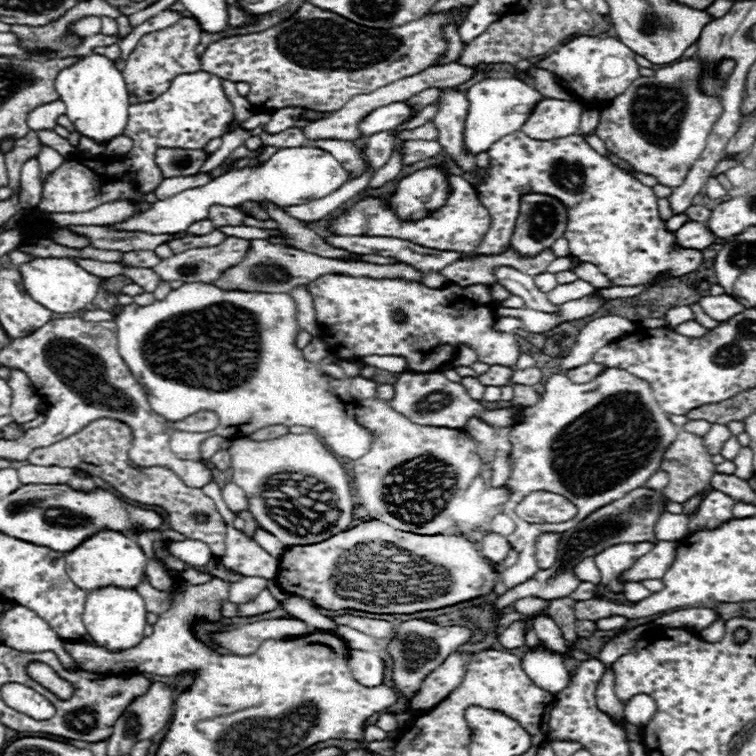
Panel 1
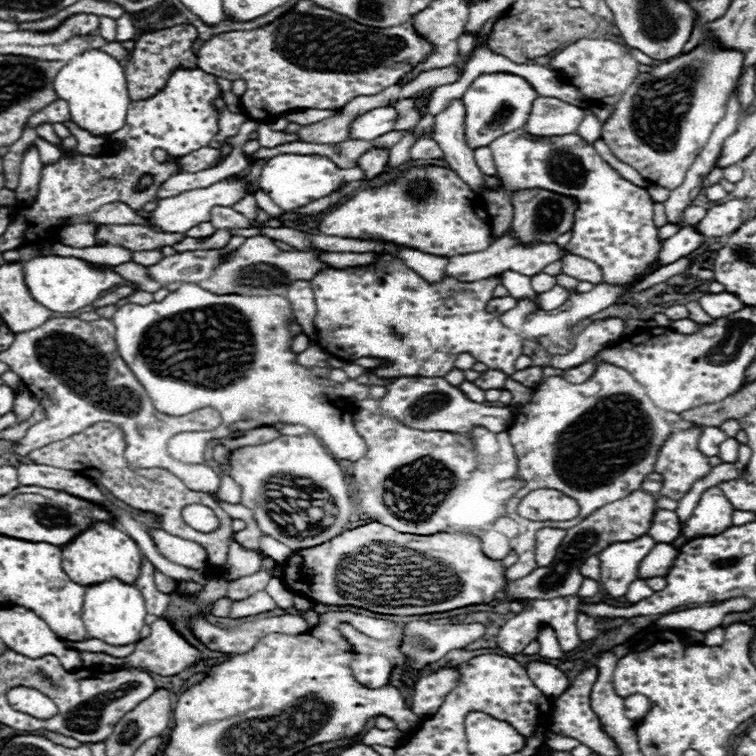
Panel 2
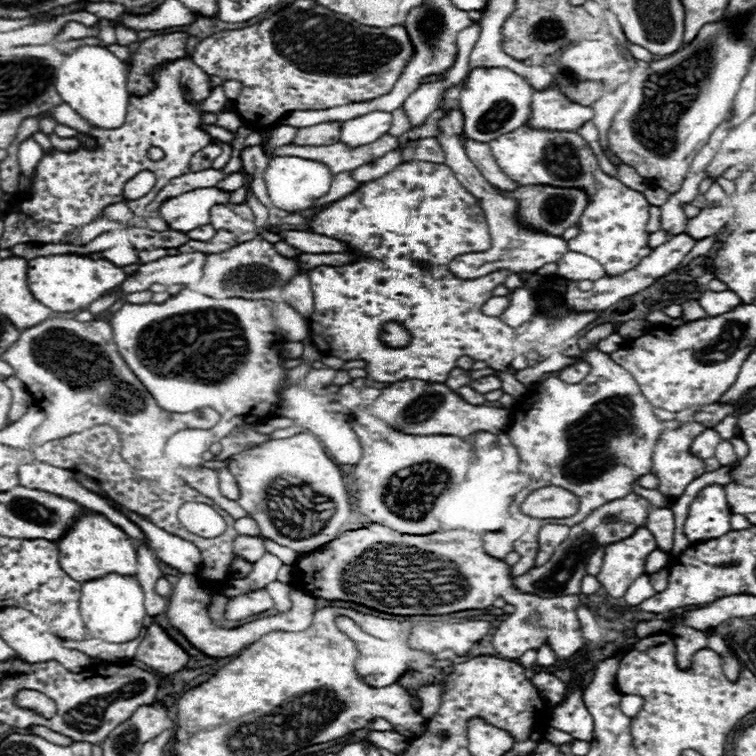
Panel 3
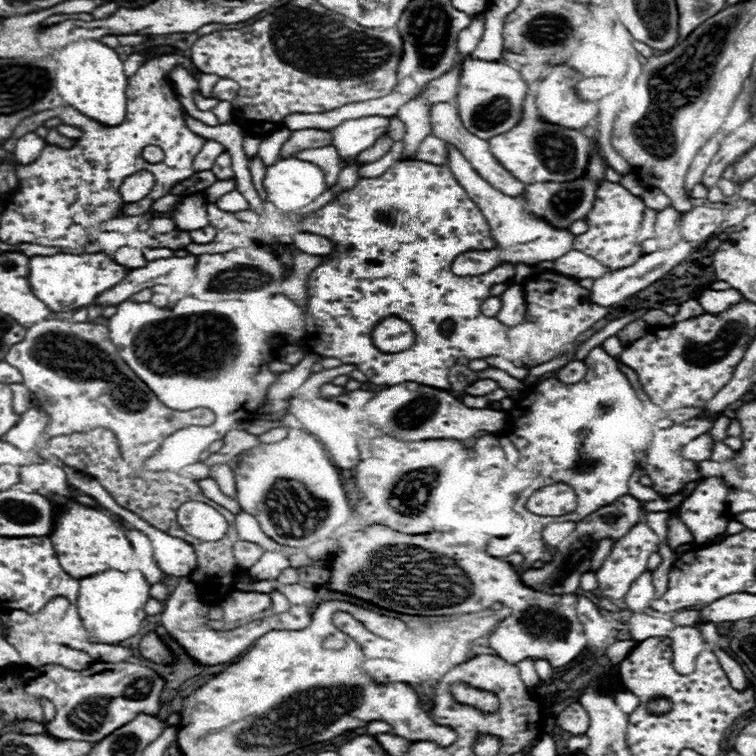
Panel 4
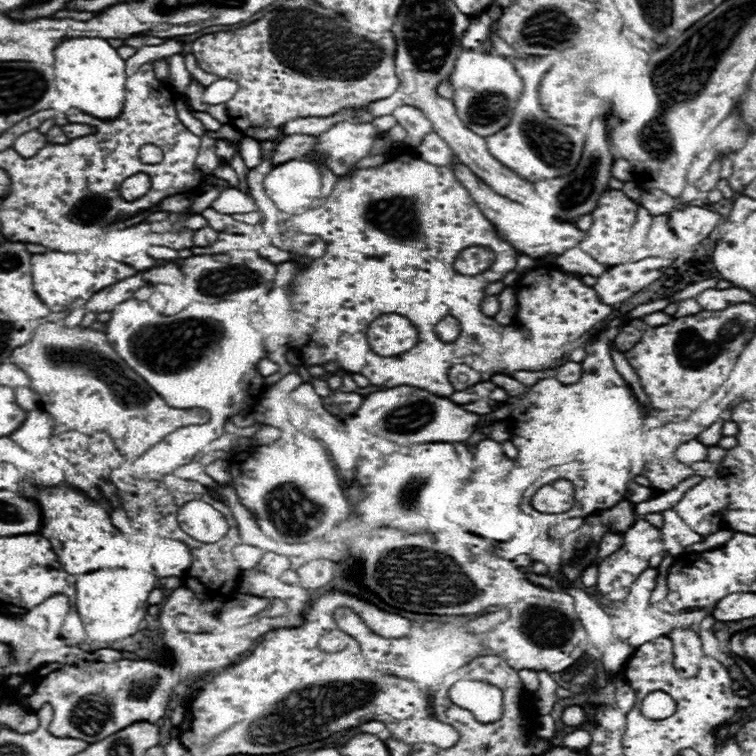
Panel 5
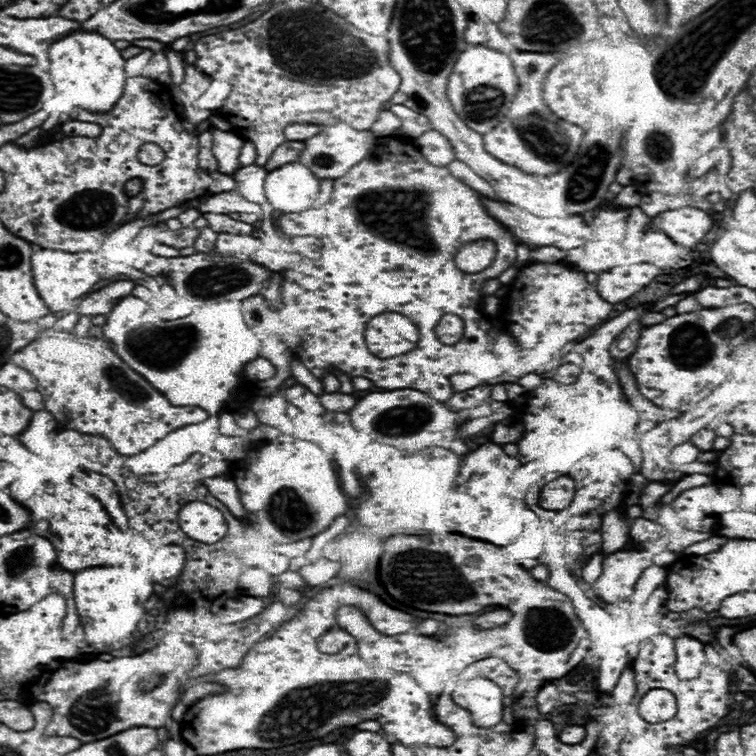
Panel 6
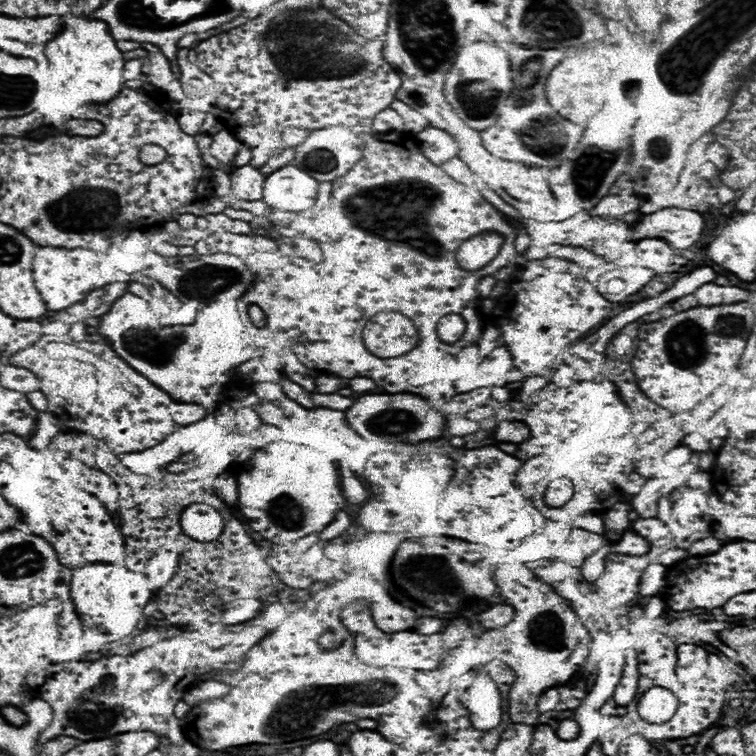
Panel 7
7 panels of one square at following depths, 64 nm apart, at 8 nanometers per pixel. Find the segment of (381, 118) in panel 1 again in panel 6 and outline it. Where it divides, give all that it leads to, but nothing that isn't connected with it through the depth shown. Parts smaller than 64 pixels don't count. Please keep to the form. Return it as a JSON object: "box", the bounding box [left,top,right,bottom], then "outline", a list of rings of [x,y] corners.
{"box":[298,122,376,180],"outline":[[[336,122],[328,128],[324,128],[324,132],[306,140],[306,148],[300,154],[298,162],[312,168],[312,172],[318,178],[332,178],[334,180],[334,178],[344,176],[358,162],[362,162],[370,154],[374,142],[376,142],[376,136],[370,130],[354,130],[352,126],[348,126],[344,122]]]}

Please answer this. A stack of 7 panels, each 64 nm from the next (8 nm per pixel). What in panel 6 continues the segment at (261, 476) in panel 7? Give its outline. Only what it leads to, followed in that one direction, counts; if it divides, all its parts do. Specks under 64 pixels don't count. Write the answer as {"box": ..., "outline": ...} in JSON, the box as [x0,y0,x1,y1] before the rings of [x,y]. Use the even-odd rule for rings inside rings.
{"box":[234,434,348,542],"outline":[[[282,434],[276,440],[264,444],[256,452],[244,460],[244,466],[234,472],[234,482],[240,492],[240,500],[248,512],[256,512],[256,526],[262,522],[272,522],[280,528],[282,542],[296,542],[302,538],[312,538],[324,532],[338,516],[344,516],[348,510],[348,500],[338,484],[338,476],[332,460],[322,452],[322,448],[314,442],[292,438],[290,434]],[[290,488],[296,492],[294,508],[290,506],[288,524],[274,522],[272,518],[272,498],[278,490]]]}

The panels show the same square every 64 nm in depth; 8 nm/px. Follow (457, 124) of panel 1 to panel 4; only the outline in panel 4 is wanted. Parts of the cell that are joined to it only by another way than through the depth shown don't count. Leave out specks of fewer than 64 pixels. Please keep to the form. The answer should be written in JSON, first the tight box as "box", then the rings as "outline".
{"box":[446,144,574,276],"outline":[[[448,144],[446,166],[452,170],[452,174],[460,182],[460,186],[466,188],[468,196],[472,196],[472,200],[480,206],[484,218],[488,220],[492,238],[496,242],[496,248],[492,248],[492,250],[476,250],[476,252],[470,252],[468,258],[456,258],[454,264],[452,264],[452,272],[456,276],[482,276],[482,274],[494,270],[500,264],[514,264],[514,266],[516,264],[528,264],[528,266],[534,266],[534,264],[540,264],[540,262],[554,262],[564,252],[568,252],[572,248],[574,236],[568,230],[556,230],[550,224],[544,224],[538,216],[528,212],[528,208],[524,206],[522,200],[512,198],[512,196],[504,196],[502,192],[492,188],[480,174],[476,174],[472,164],[464,156],[460,156],[460,150],[454,148],[452,144]]]}

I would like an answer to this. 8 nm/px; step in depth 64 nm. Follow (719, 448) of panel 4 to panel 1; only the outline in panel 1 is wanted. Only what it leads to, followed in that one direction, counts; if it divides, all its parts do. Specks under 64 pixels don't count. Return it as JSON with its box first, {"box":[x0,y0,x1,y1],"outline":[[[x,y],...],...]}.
{"box":[720,436,742,460],"outline":[[[732,436],[732,438],[728,438],[728,440],[726,440],[726,444],[722,446],[722,452],[720,452],[720,454],[722,454],[726,460],[734,460],[734,458],[738,456],[740,448],[742,448],[742,446],[740,446],[738,438],[736,438],[736,436]]]}

